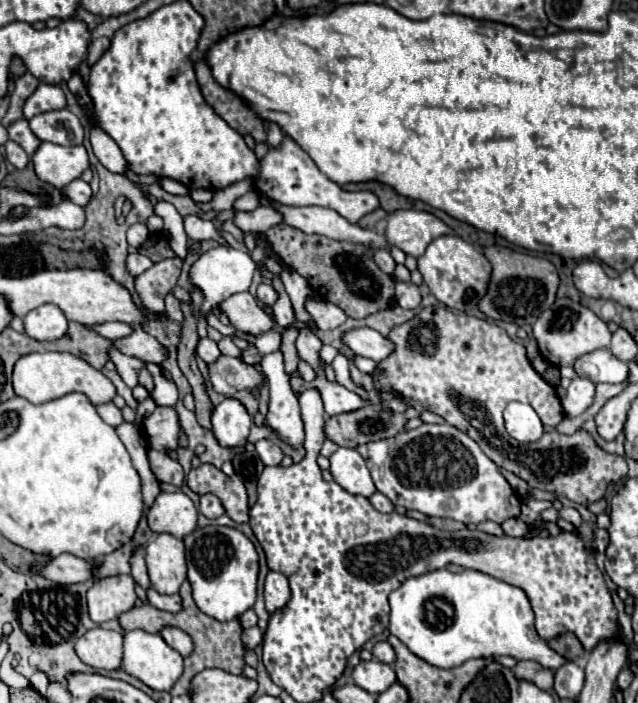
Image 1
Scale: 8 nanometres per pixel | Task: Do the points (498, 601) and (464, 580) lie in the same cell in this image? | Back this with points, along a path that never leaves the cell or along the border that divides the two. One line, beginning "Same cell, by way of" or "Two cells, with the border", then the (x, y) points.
Same cell, by way of (478, 596)

